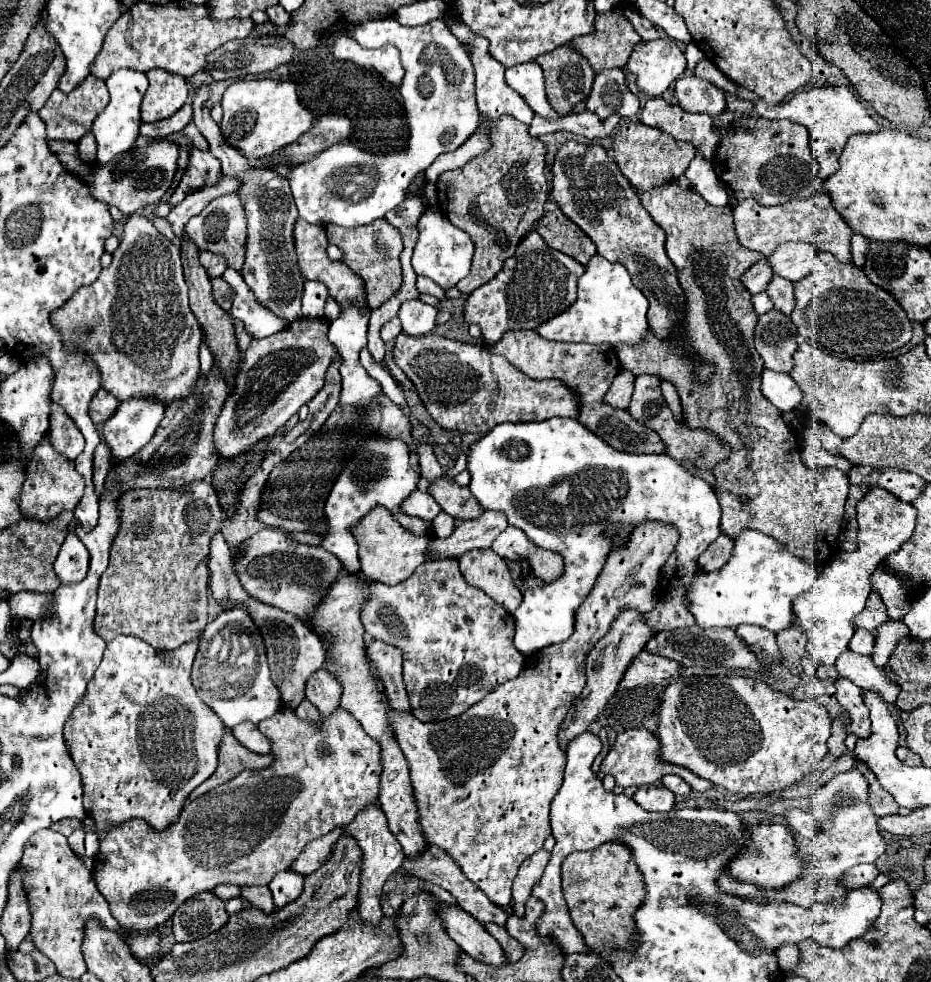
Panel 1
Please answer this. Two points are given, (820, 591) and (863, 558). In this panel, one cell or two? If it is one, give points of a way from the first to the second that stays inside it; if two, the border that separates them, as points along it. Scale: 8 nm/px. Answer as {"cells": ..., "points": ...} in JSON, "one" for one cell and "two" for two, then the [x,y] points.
{"cells":"one","points":[[841,572]]}

